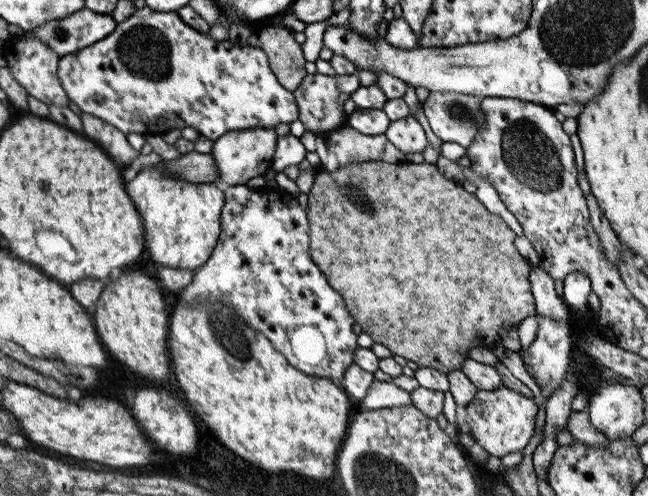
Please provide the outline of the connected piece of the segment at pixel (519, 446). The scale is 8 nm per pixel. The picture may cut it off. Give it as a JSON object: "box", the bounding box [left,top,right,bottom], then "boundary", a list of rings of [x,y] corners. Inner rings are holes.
{"box":[465,387,539,458],"boundary":[[[498,387],[498,390],[480,390],[465,406],[465,421],[469,433],[475,442],[487,450],[491,456],[502,458],[510,452],[520,452],[530,442],[534,435],[536,417],[539,411],[532,399],[518,394],[508,387]]]}

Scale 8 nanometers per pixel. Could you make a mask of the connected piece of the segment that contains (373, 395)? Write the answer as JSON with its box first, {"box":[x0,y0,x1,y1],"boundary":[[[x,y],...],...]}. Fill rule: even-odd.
{"box":[361,380,411,410],"boundary":[[[375,380],[361,400],[363,410],[380,410],[411,404],[410,393],[393,382]]]}

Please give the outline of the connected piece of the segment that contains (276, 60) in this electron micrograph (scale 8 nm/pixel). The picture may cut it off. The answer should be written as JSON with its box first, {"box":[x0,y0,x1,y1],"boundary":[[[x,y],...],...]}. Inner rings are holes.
{"box":[257,24,308,93],"boundary":[[[266,24],[260,26],[260,30],[257,30],[260,48],[267,55],[270,68],[276,75],[278,82],[292,93],[300,86],[302,79],[308,74],[306,69],[304,69],[306,60],[304,59],[302,46],[297,44],[296,39],[294,39],[294,33],[278,24]]]}

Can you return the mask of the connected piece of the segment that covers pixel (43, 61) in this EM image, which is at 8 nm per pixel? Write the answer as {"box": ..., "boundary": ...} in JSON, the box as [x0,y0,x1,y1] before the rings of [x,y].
{"box":[1,31,69,106],"boundary":[[[25,31],[22,36],[12,37],[4,41],[4,47],[1,50],[2,55],[8,62],[7,67],[13,74],[13,77],[28,91],[30,96],[34,96],[44,102],[44,104],[57,104],[58,106],[69,105],[69,98],[58,78],[58,63],[60,57],[50,50],[46,44],[42,44],[32,32]]]}

